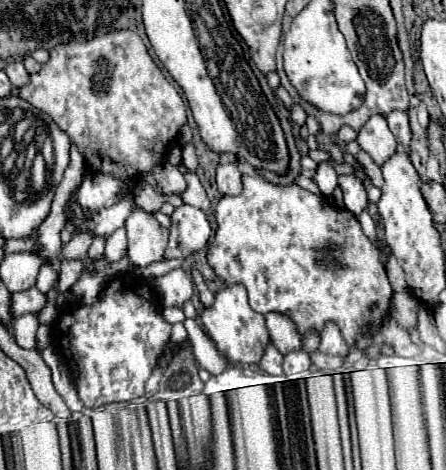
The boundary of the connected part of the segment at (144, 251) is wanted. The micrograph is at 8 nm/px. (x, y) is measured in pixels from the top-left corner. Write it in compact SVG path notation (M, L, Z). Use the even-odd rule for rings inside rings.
M135 207L125 221L127 229L127 255L135 267L147 267L149 263L163 261L169 231L157 223L157 219Z

